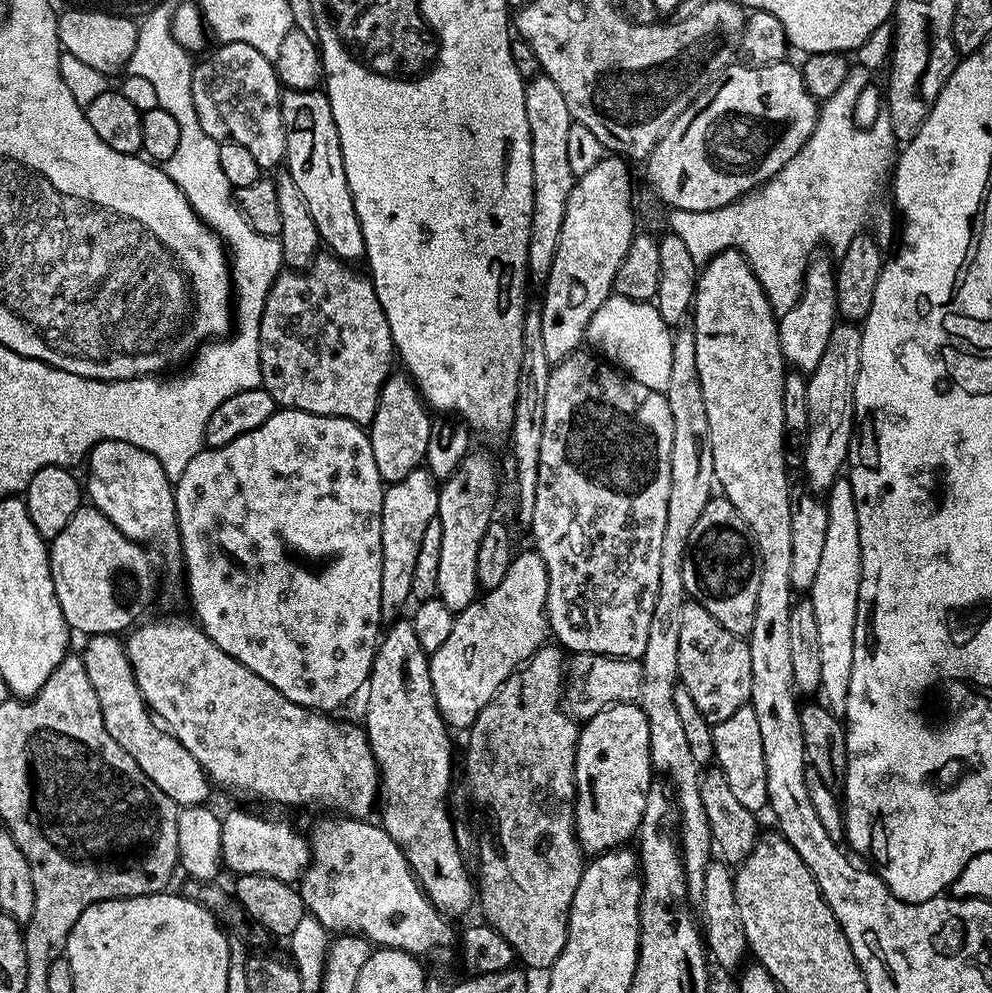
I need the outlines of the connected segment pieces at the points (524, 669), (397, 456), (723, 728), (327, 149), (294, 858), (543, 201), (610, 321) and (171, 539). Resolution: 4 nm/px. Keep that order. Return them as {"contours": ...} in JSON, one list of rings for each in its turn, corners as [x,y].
{"contours":[[[[556,646],[538,649],[510,674],[510,678],[506,678],[494,699],[466,732],[468,749],[464,752],[464,772],[468,775],[467,791],[473,805],[488,811],[488,833],[478,840],[478,908],[484,911],[483,919],[488,927],[506,938],[515,959],[519,963],[521,960],[525,969],[551,969],[558,954],[562,954],[574,890],[578,890],[586,863],[585,853],[576,841],[576,743],[580,728],[562,703],[565,679],[565,653]]],[[[400,370],[393,371],[382,386],[376,413],[372,423],[366,428],[370,450],[374,450],[374,463],[378,465],[378,474],[385,485],[406,478],[406,474],[425,463],[431,428],[434,425],[433,418],[428,415],[430,409],[416,389],[412,377]]],[[[751,703],[743,704],[726,722],[712,725],[714,738],[714,760],[720,773],[726,778],[732,793],[738,797],[738,803],[746,810],[760,814],[768,808],[768,791],[766,790],[766,754],[762,754],[762,733],[758,718],[754,715]]],[[[288,90],[281,95],[280,109],[286,138],[286,171],[294,178],[294,186],[298,186],[302,198],[306,198],[310,218],[318,226],[321,245],[345,262],[363,261],[362,226],[354,210],[350,182],[346,182],[338,126],[334,126],[334,110],[330,110],[327,95],[320,90]]],[[[236,808],[223,813],[222,846],[220,859],[223,867],[232,874],[266,874],[282,882],[292,884],[299,881],[310,866],[312,849],[307,835],[304,836],[288,820],[275,820],[272,816],[259,816],[256,812],[243,812]]],[[[538,74],[524,85],[526,98],[526,122],[530,122],[530,158],[534,166],[534,210],[531,212],[530,242],[528,243],[528,279],[533,285],[543,286],[548,280],[550,266],[554,266],[554,254],[558,250],[558,238],[562,234],[562,218],[566,218],[566,198],[576,185],[576,176],[570,170],[568,160],[568,136],[574,123],[566,97],[554,82],[554,78]]],[[[613,294],[594,310],[586,340],[607,363],[619,368],[634,382],[642,382],[642,386],[664,393],[670,386],[673,335],[673,329],[662,322],[662,314],[655,303]]],[[[99,440],[91,447],[87,464],[86,496],[92,499],[91,507],[110,518],[126,538],[149,549],[157,548],[168,560],[179,561],[182,549],[180,528],[176,524],[176,494],[173,481],[162,470],[162,462],[130,442]]]]}

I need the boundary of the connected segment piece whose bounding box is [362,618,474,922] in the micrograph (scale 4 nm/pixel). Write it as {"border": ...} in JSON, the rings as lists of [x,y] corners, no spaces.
{"border":[[[397,618],[383,629],[376,645],[376,657],[372,660],[372,672],[368,675],[366,693],[368,705],[364,708],[362,727],[368,734],[368,745],[380,770],[378,789],[379,823],[394,838],[398,850],[406,858],[420,889],[438,910],[438,914],[456,922],[459,916],[474,908],[474,876],[464,865],[465,853],[461,852],[454,834],[454,817],[450,811],[452,785],[452,740],[448,737],[449,725],[444,723],[430,682],[429,653],[422,650],[418,636],[414,634],[411,619]]]}

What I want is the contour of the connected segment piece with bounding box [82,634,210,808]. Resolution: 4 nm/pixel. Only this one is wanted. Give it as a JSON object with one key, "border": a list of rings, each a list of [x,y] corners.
{"border":[[[113,634],[89,636],[86,643],[88,645],[82,649],[86,678],[90,678],[94,694],[98,694],[98,706],[102,706],[102,718],[106,722],[106,730],[110,730],[110,738],[114,738],[114,742],[118,742],[118,746],[122,746],[122,750],[126,750],[126,754],[138,762],[142,774],[146,774],[146,778],[150,778],[150,782],[180,808],[207,805],[210,789],[208,775],[194,754],[190,754],[182,742],[175,740],[171,732],[161,727],[149,712],[148,703],[138,690],[125,641]]]}

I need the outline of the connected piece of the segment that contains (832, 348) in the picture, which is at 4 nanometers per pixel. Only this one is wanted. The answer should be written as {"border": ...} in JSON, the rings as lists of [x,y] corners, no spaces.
{"border":[[[838,322],[830,334],[830,342],[826,342],[826,350],[822,353],[822,362],[807,377],[808,404],[809,404],[809,428],[808,445],[805,450],[805,460],[802,472],[808,475],[807,487],[813,493],[820,494],[831,488],[832,483],[841,475],[848,459],[848,450],[854,439],[854,386],[856,375],[860,369],[862,358],[862,331],[855,323]]]}

